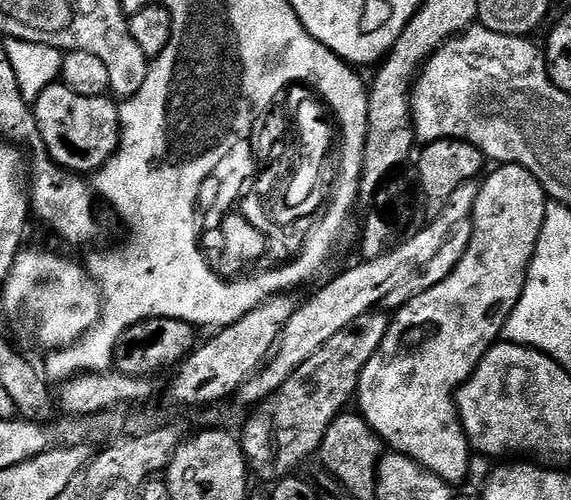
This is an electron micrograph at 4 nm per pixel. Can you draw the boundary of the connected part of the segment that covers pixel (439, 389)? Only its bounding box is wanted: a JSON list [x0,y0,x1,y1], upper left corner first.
[354,164,550,484]

